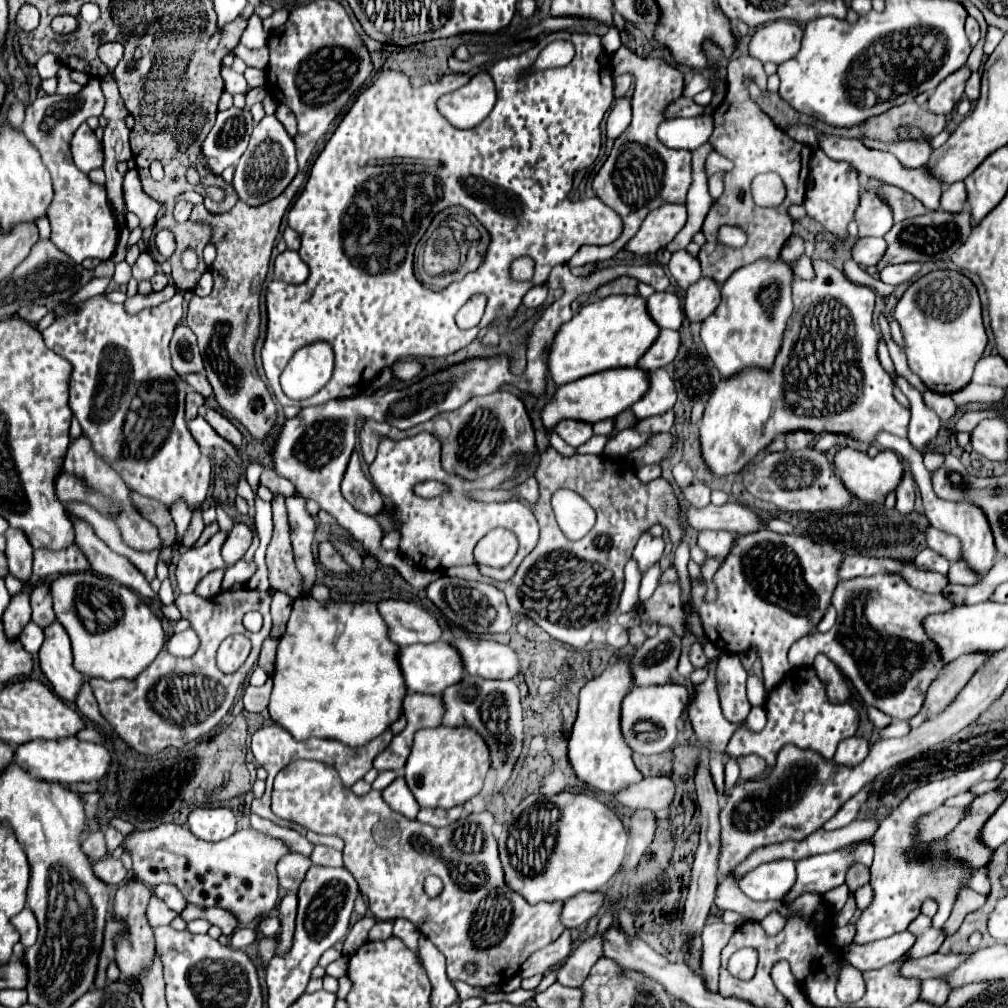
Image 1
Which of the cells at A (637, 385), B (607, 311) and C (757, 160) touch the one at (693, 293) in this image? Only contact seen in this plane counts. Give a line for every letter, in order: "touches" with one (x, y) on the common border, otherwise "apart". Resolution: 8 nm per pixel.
A: apart
B: apart
C: touches (711, 279)

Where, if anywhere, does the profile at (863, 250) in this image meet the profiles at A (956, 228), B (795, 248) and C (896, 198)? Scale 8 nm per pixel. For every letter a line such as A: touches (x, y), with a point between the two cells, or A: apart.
A: touches (885, 250)
B: apart
C: apart

